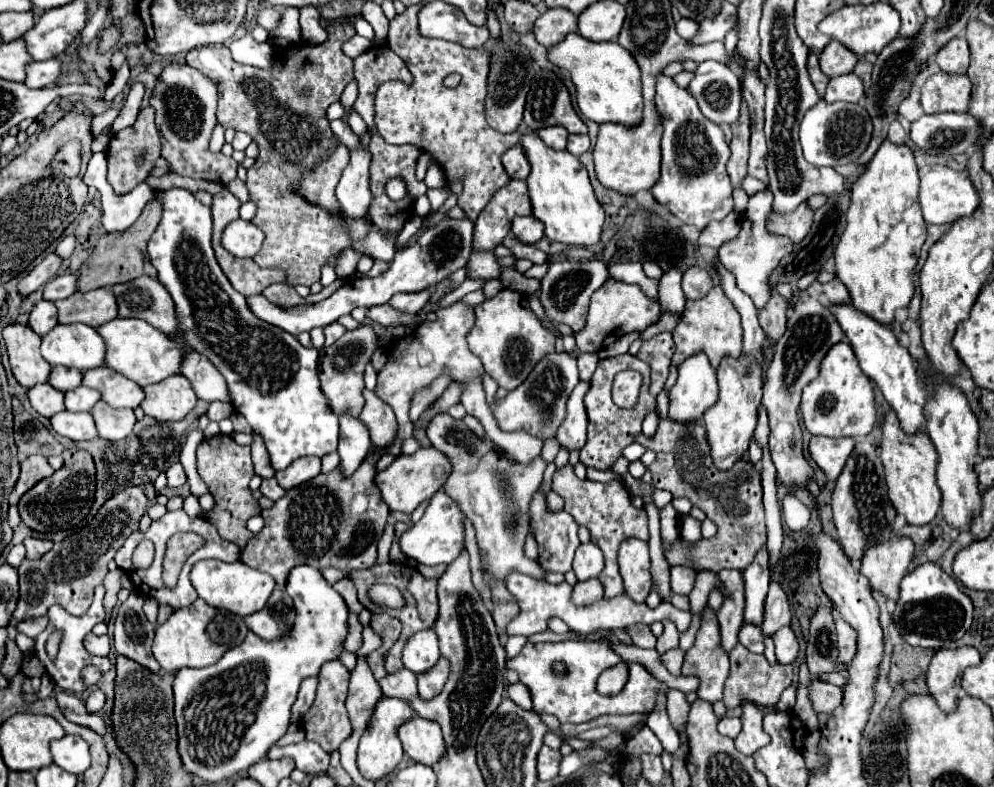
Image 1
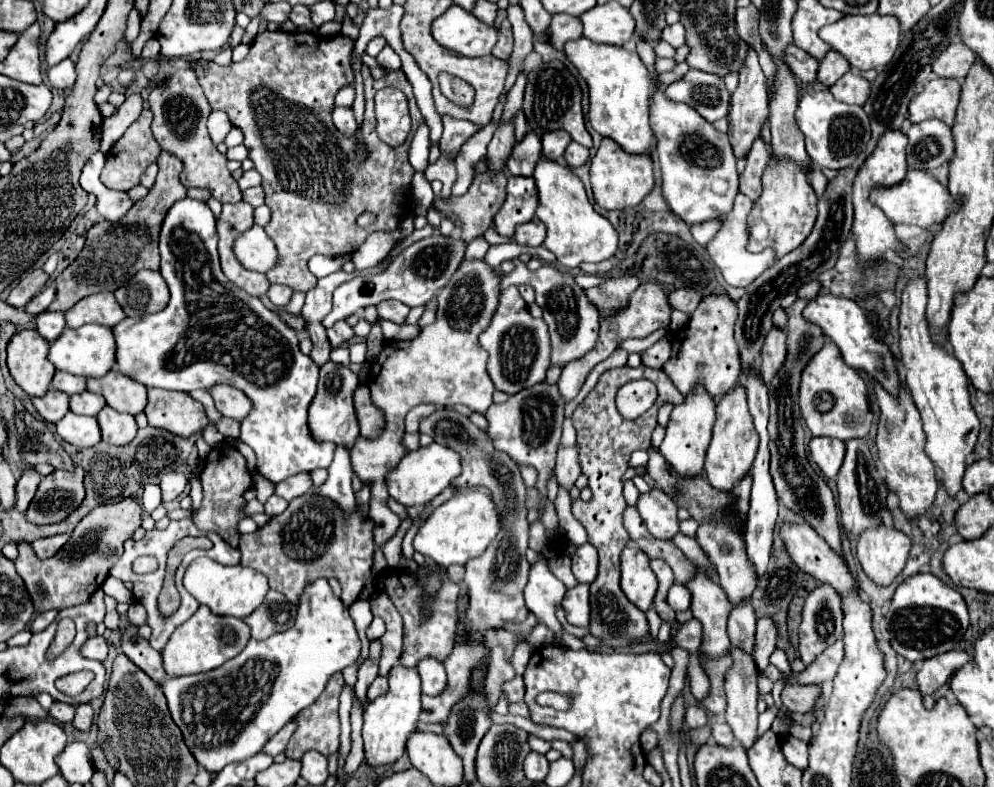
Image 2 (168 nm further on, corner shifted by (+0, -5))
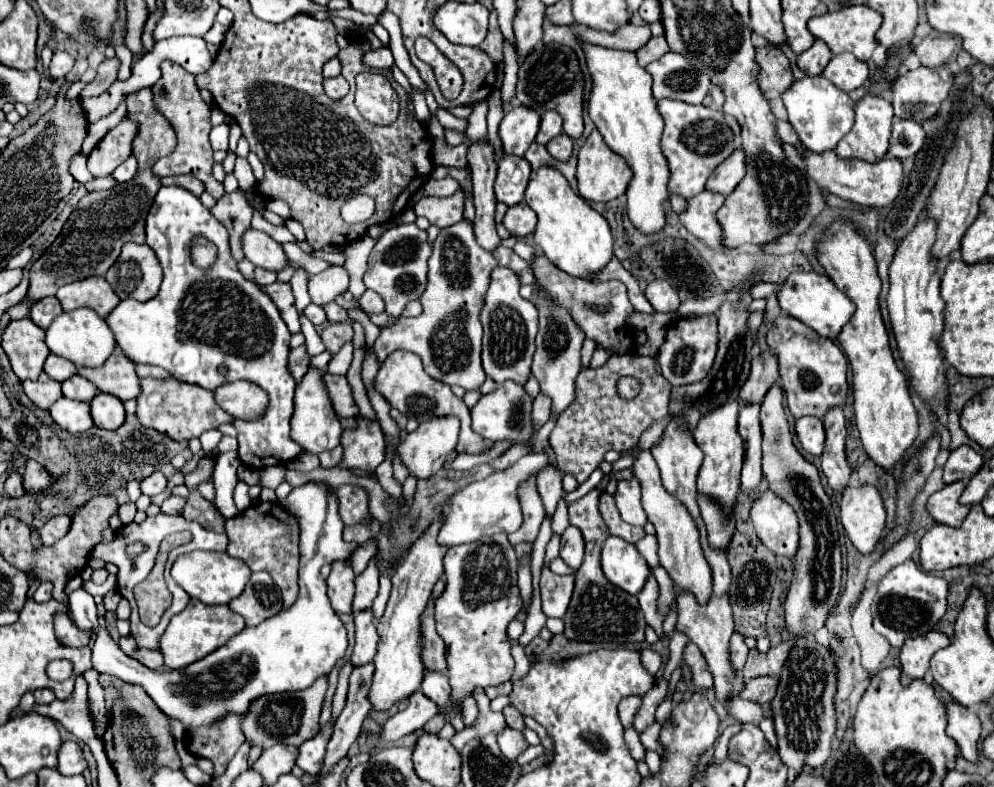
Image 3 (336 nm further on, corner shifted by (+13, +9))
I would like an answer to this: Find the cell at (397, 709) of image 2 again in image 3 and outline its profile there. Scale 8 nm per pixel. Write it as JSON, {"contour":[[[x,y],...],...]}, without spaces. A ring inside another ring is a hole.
{"contour":[[[433,521],[429,525],[429,529],[411,547],[409,555],[391,577],[391,597],[387,601],[385,615],[377,621],[377,633],[381,641],[379,651],[373,659],[375,675],[369,693],[371,705],[377,711],[389,711],[397,701],[407,699],[419,689],[421,677],[425,677],[425,667],[421,661],[421,615],[427,607],[435,583],[443,575],[443,557],[447,553],[447,547],[441,547],[441,543],[437,543],[437,529],[441,529],[441,521]]]}

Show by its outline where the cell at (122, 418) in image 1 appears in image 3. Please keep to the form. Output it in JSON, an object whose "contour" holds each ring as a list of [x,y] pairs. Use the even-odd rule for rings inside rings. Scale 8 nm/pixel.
{"contour":[[[97,393],[91,401],[91,417],[95,427],[101,429],[119,429],[125,421],[123,403],[109,393]]]}

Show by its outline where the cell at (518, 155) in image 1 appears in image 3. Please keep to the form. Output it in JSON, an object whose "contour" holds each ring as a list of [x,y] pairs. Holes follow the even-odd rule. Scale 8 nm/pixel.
{"contour":[[[523,105],[511,107],[499,125],[503,151],[507,155],[523,155],[535,141],[535,135],[539,131],[539,121],[541,117],[537,111],[525,109]]]}

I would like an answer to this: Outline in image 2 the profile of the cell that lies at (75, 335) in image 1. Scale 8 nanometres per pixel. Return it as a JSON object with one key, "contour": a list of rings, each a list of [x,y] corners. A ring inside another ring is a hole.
{"contour":[[[82,325],[78,329],[64,329],[62,335],[50,343],[50,363],[58,371],[66,371],[72,375],[82,375],[82,377],[104,377],[112,365],[114,365],[114,337],[112,329],[102,327],[102,325]]]}

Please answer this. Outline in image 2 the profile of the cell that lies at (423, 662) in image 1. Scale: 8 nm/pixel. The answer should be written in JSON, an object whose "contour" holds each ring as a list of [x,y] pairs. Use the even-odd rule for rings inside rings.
{"contour":[[[422,659],[422,663],[418,663],[416,669],[422,679],[422,693],[440,695],[446,689],[444,663],[438,663],[438,659]]]}

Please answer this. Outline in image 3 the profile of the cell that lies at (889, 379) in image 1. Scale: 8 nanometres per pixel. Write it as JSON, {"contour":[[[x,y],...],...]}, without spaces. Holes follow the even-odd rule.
{"contour":[[[815,271],[791,273],[781,285],[777,293],[777,301],[787,315],[799,319],[801,323],[805,323],[807,327],[811,327],[813,331],[817,331],[821,337],[827,337],[827,339],[835,339],[841,327],[851,319],[855,311],[853,301],[849,301],[849,297],[845,297],[845,293],[839,291],[827,275],[821,275]]]}

